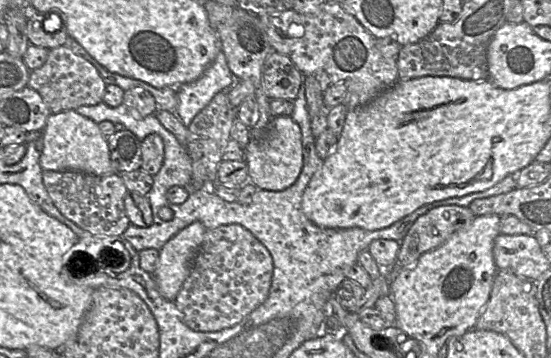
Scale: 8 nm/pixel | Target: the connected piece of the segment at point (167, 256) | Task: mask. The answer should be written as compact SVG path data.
M194 222L172 237L159 251L158 266L151 275L165 299L175 301L191 272L206 231L202 223Z

